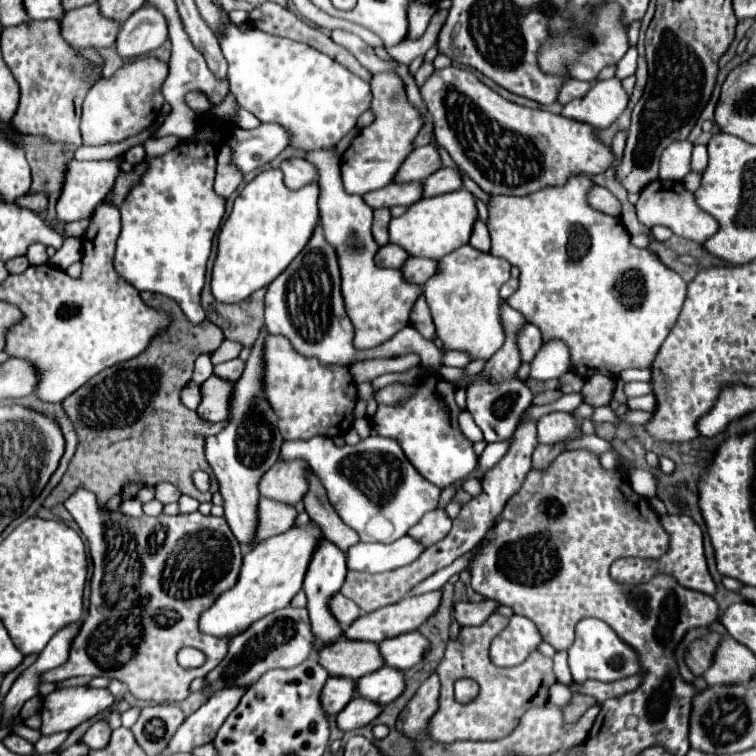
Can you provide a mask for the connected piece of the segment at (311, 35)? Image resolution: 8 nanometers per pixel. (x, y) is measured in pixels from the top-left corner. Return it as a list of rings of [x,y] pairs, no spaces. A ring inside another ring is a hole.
[[[262,3],[260,5],[260,13],[256,13],[254,17],[254,27],[270,33],[270,35],[280,35],[280,37],[288,37],[294,41],[304,41],[306,45],[314,47],[316,51],[332,57],[334,61],[338,61],[340,65],[348,67],[348,71],[352,71],[354,75],[362,77],[362,79],[370,79],[372,73],[366,71],[352,53],[344,51],[344,47],[336,45],[328,35],[324,35],[320,29],[306,25],[304,21],[300,21],[290,9],[278,5],[278,3]]]

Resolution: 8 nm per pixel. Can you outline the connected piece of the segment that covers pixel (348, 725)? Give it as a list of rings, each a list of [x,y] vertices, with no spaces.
[[[358,695],[348,703],[344,711],[340,711],[340,715],[336,717],[336,723],[342,731],[352,731],[372,723],[380,713],[382,713],[382,705],[372,703],[370,699],[364,699]]]

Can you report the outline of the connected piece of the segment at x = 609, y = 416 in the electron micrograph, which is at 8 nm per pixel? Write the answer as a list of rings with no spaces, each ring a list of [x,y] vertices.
[[[604,405],[604,407],[600,407],[600,409],[594,409],[594,415],[592,415],[592,421],[594,423],[604,423],[604,421],[608,421],[608,423],[612,423],[612,425],[620,425],[620,419],[614,415],[614,411],[608,407],[608,405]]]

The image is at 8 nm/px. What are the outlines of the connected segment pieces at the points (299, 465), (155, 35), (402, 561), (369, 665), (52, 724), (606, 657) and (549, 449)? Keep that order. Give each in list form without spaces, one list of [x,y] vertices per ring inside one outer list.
[[[278,459],[260,481],[260,495],[282,503],[298,503],[308,493],[308,463]]]
[[[144,5],[132,13],[116,39],[116,49],[124,59],[134,59],[158,49],[168,39],[168,23],[156,7]]]
[[[404,535],[402,539],[382,545],[382,543],[356,543],[348,549],[348,569],[354,571],[366,571],[366,573],[384,573],[398,567],[404,567],[408,563],[414,563],[422,553],[424,545],[416,539],[410,539],[410,535]]]
[[[346,637],[338,639],[332,645],[322,647],[318,653],[318,663],[330,673],[340,677],[360,679],[384,665],[378,643],[370,641],[350,641]]]
[[[70,687],[56,689],[44,697],[40,717],[42,735],[52,735],[60,731],[74,731],[80,723],[90,721],[98,713],[106,711],[114,703],[108,689],[96,687]]]
[[[582,619],[576,625],[576,641],[568,649],[568,665],[576,683],[584,683],[588,679],[618,681],[640,671],[638,653],[628,643],[624,643],[610,625],[600,619]]]
[[[556,443],[556,445],[538,445],[534,455],[532,455],[532,467],[538,471],[546,471],[552,459],[560,455],[560,451],[566,447],[566,443]]]

